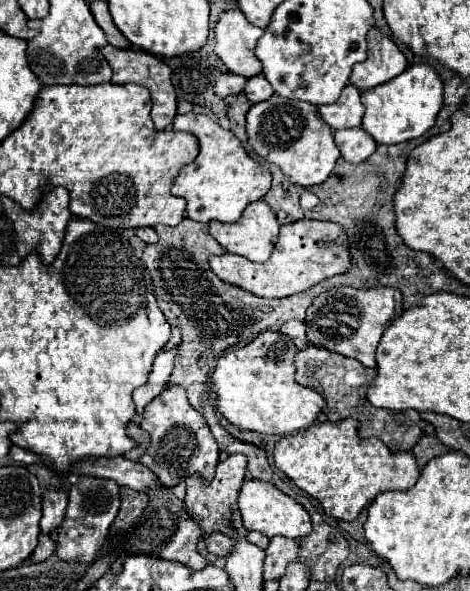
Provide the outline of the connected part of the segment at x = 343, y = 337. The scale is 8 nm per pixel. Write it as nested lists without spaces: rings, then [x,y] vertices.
[[[332,288],[320,294],[306,310],[306,338],[310,344],[318,348],[326,348],[330,352],[356,358],[368,368],[376,368],[376,346],[380,342],[386,326],[396,320],[404,312],[402,308],[402,292],[398,288]]]

